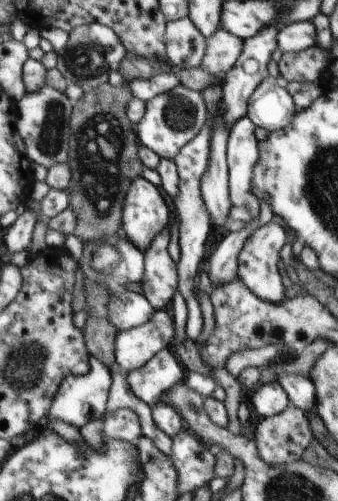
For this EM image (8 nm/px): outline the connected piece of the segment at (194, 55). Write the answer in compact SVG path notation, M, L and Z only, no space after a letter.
M189 16L167 22L164 39L165 57L176 68L201 67L207 41Z

